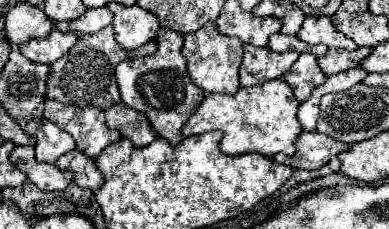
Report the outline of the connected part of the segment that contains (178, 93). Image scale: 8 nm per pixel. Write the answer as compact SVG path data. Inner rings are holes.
M161 28L157 32L157 52L153 56L145 58L129 58L123 60L115 68L121 102L129 108L135 108L137 112L145 114L151 128L157 132L157 136L165 138L169 144L171 140L183 140L181 126L187 122L187 118L197 110L197 106L203 102L205 94L201 88L197 88L185 66L185 58L181 56L183 36L177 32L169 32Z

